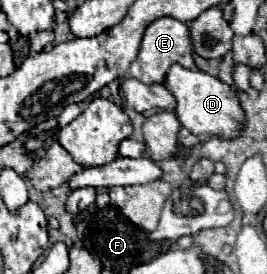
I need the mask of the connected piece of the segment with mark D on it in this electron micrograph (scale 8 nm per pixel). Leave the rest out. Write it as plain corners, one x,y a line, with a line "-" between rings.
174,64
170,72
166,74
164,88
172,92
176,98
176,108
174,114
178,116
180,124
188,128
196,136
224,136
224,138
234,138
240,134
242,122
244,122
244,112
238,104
236,92
220,82
216,76
210,76
198,68
184,68
180,64

